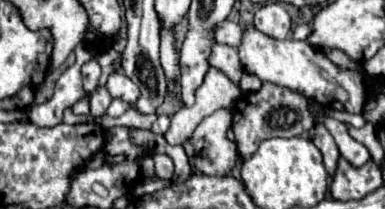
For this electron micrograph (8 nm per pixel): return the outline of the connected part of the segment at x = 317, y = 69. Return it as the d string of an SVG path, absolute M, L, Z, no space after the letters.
M244 24L238 56L240 56L240 64L248 74L254 74L266 82L280 84L284 88L298 90L306 94L310 100L322 104L324 108L346 110L352 114L360 114L364 108L366 88L364 88L364 76L360 68L342 70L322 50L308 46L308 42L274 40L262 34L254 24Z

